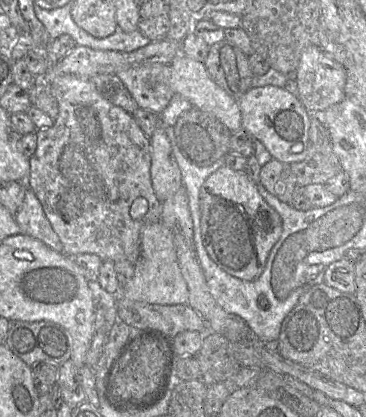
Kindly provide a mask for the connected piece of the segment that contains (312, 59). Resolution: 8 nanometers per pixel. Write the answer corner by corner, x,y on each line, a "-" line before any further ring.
309,45
303,49
294,73
298,98
309,112
325,111
330,106
341,102
346,97
344,90
346,78
343,66
316,45

